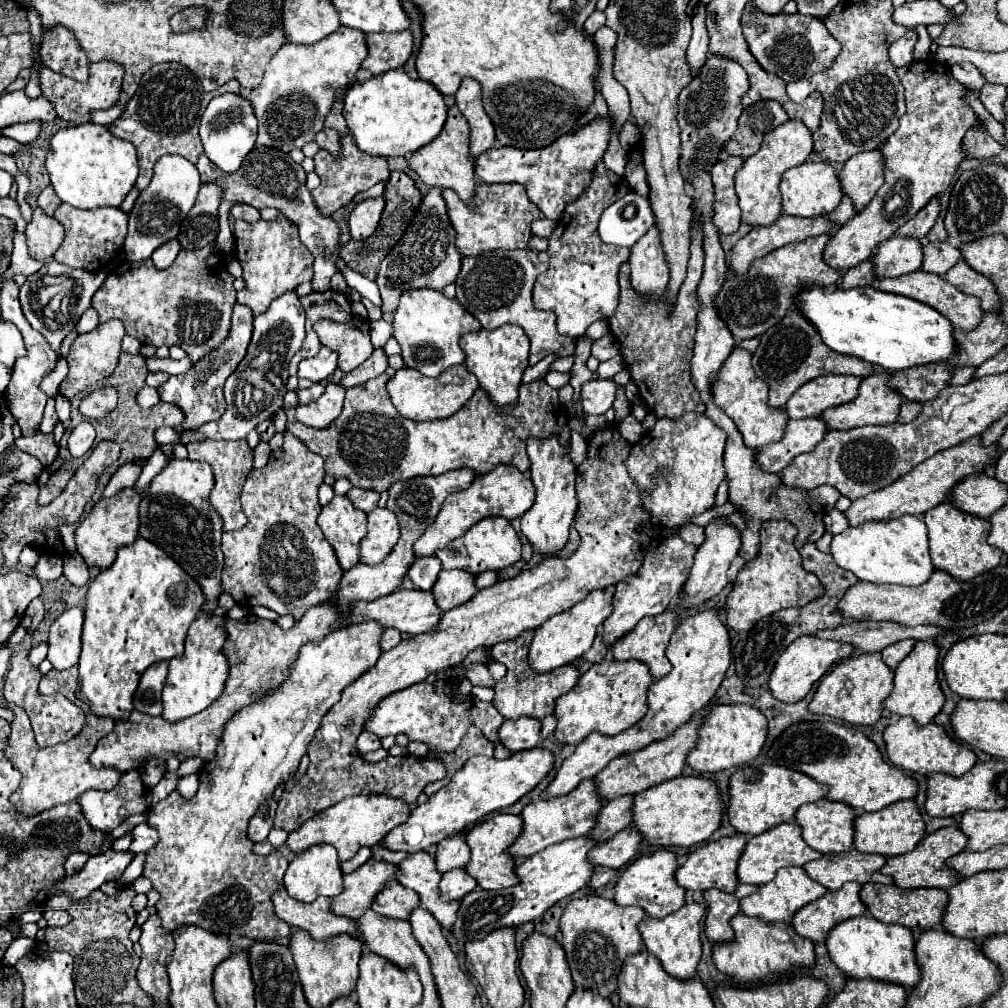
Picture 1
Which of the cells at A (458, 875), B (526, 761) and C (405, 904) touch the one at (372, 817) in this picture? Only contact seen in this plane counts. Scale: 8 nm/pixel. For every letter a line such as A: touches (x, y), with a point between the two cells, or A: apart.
A: apart
B: touches (397, 826)
C: apart

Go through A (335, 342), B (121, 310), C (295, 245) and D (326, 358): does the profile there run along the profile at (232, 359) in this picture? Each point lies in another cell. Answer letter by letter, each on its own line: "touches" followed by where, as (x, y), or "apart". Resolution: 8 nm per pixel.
A: apart
B: touches (224, 340)
C: touches (248, 307)
D: apart

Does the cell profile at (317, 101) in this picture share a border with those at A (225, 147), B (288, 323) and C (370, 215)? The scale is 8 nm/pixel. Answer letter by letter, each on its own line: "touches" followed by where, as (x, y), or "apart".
A: touches (255, 114)
B: apart
C: apart

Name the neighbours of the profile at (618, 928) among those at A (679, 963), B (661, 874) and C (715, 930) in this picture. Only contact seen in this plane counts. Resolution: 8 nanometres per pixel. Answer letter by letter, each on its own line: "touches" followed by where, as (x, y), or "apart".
A: touches (639, 930)
B: touches (630, 905)
C: apart

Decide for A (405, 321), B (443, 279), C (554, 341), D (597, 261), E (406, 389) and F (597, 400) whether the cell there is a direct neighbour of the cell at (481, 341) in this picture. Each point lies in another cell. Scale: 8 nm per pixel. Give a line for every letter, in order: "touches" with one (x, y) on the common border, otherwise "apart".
A: touches (461, 346)
B: apart
C: touches (523, 332)
D: apart
E: touches (472, 373)
F: apart

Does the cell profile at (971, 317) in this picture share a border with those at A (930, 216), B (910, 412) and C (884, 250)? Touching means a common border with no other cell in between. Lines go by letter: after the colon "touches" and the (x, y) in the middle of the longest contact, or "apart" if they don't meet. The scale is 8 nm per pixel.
A: apart
B: apart
C: touches (900, 274)

